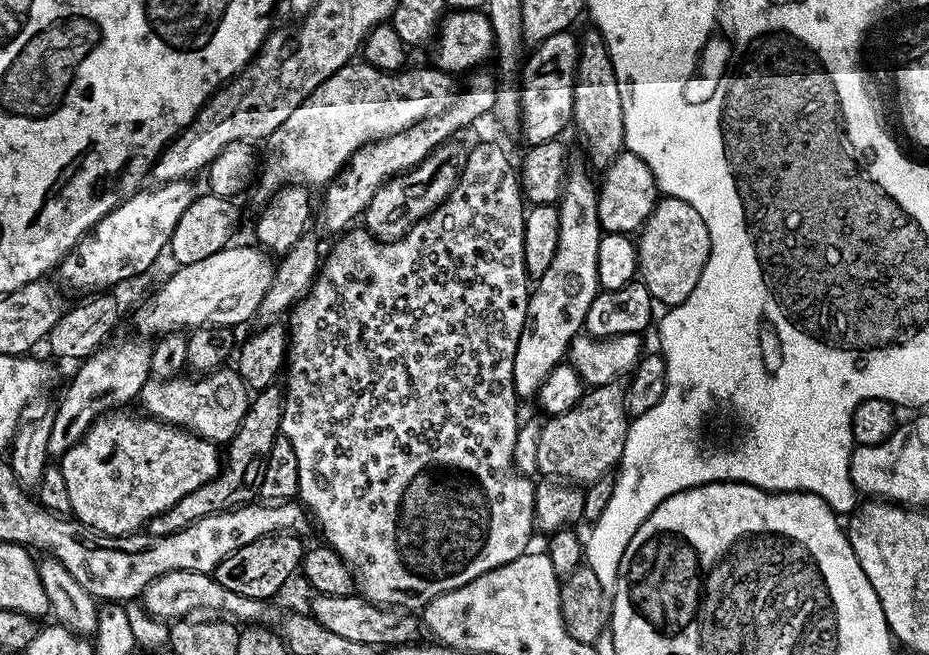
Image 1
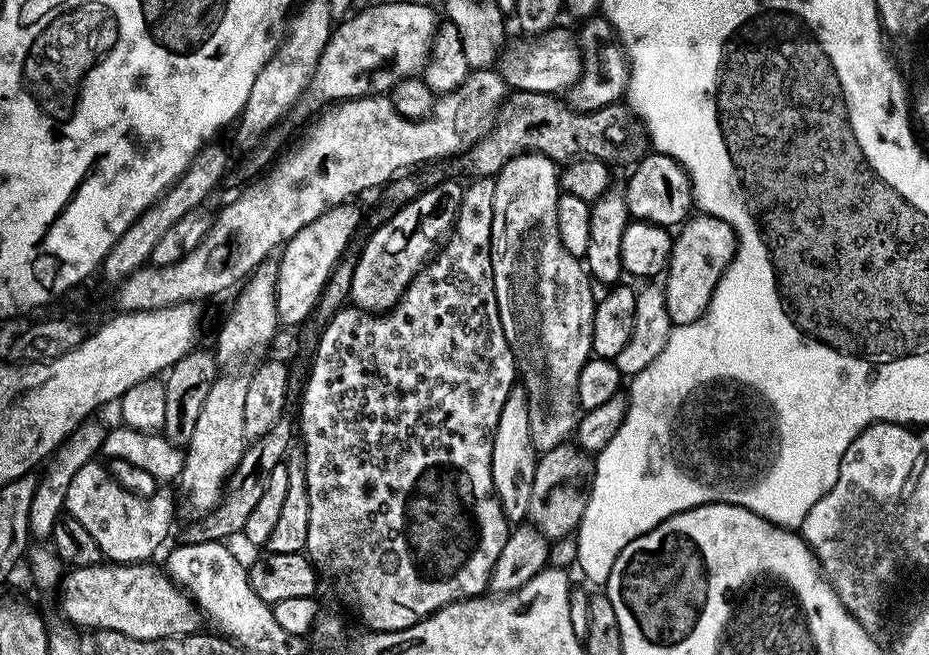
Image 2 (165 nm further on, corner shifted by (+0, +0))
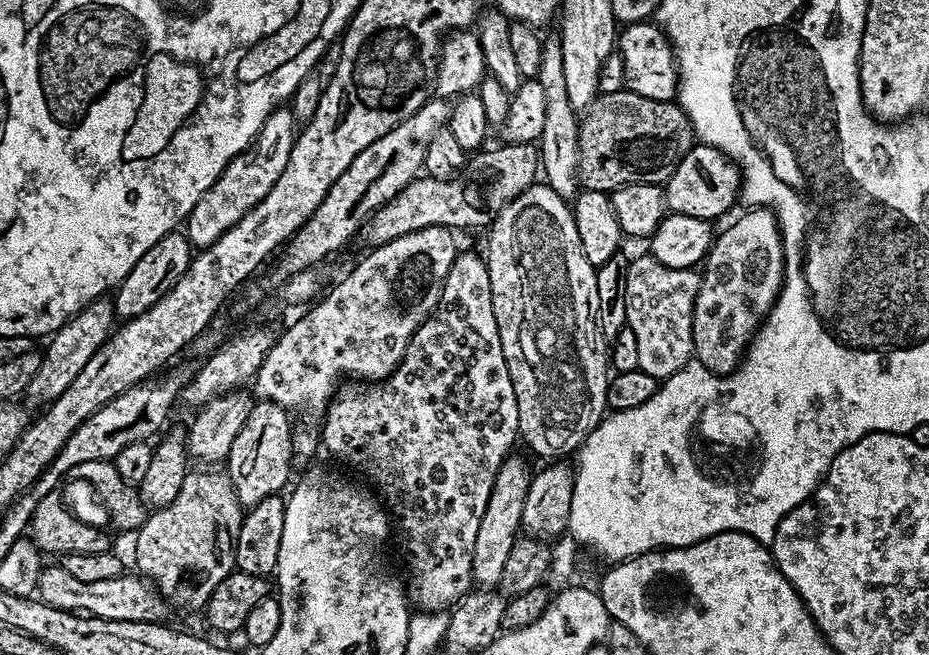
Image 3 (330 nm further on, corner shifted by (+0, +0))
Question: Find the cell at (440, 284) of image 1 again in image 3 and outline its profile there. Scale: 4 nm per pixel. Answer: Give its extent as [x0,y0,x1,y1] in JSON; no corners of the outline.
[322,251,520,612]

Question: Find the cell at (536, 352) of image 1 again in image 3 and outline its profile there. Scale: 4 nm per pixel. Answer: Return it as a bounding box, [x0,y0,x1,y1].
[472,454,534,586]

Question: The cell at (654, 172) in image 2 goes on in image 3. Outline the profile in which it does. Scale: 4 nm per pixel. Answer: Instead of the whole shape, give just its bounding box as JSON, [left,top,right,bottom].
[663,142,742,222]

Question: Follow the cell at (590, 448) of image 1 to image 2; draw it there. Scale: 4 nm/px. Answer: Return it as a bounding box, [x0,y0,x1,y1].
[527,442,593,542]

